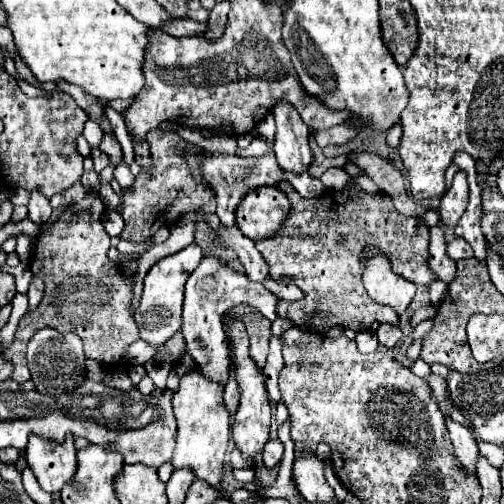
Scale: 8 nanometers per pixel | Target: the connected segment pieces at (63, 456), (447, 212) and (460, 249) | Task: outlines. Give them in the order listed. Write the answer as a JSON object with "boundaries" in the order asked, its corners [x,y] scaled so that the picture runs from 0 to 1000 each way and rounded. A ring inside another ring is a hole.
{"boundaries":[[[[60,863],[48,895],[56,927],[91,978],[119,974],[151,938],[151,891],[139,867],[131,867],[127,879],[111,879],[79,863]]],[[[909,339],[897,371],[873,395],[873,446],[877,450],[905,450],[925,407],[929,407],[929,359],[925,359],[925,343]]],[[[901,470],[893,482],[889,482],[889,494],[885,494],[885,506],[901,518],[913,518],[913,514],[929,514],[940,506],[933,482],[925,482],[925,474],[917,470]]]]}

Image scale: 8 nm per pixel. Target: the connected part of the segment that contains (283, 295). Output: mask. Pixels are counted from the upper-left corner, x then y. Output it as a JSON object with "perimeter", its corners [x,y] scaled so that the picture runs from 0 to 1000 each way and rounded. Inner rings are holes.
{"perimeter":[[[538,552],[522,558],[522,565],[546,583],[552,591],[571,597],[585,597],[603,589],[603,581],[587,565],[565,565],[563,562],[550,562]]]}

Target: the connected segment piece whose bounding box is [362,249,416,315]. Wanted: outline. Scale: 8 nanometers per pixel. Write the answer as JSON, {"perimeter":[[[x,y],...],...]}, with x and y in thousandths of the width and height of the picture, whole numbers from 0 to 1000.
{"perimeter":[[[726,494],[726,534],[718,562],[738,597],[770,605],[798,625],[825,581],[825,565],[782,546],[778,538],[766,538],[766,530],[774,530],[774,522],[750,502],[750,494]]]}

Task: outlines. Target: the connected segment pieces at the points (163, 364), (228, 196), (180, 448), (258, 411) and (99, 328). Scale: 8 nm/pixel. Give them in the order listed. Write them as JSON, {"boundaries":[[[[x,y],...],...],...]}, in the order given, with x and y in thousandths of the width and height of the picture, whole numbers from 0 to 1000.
{"boundaries":[[[[345,661],[329,681],[325,688],[313,692],[313,700],[286,724],[294,748],[306,756],[306,764],[317,764],[325,768],[329,764],[329,748],[333,740],[345,732],[345,724],[353,724],[353,716],[365,708],[369,700],[369,681],[365,681],[365,669],[361,661]]],[[[532,224],[528,232],[512,246],[510,260],[528,270],[536,304],[524,308],[524,312],[500,312],[500,315],[480,315],[480,312],[464,312],[456,304],[409,304],[409,300],[393,300],[393,296],[369,296],[369,292],[357,292],[357,300],[365,308],[389,308],[397,312],[397,339],[401,339],[401,351],[409,355],[409,363],[421,371],[425,387],[429,387],[429,399],[433,399],[433,415],[429,415],[429,427],[437,431],[440,446],[468,446],[468,411],[472,403],[480,399],[480,391],[496,379],[496,375],[508,375],[508,371],[524,371],[524,367],[552,367],[556,359],[575,359],[579,343],[567,343],[552,331],[548,323],[548,312],[544,312],[542,288],[548,248],[540,224]]],[[[373,740],[357,748],[357,772],[345,780],[341,808],[349,831],[349,887],[337,911],[345,931],[381,931],[389,950],[417,958],[421,966],[440,962],[444,946],[444,907],[456,875],[456,819],[440,804],[444,772],[409,756],[401,740]]],[[[444,629],[444,641],[452,645],[448,665],[460,681],[460,724],[464,724],[464,748],[476,772],[476,804],[472,815],[464,823],[464,839],[460,839],[460,867],[468,887],[480,895],[484,907],[504,907],[512,911],[512,903],[520,899],[524,883],[532,879],[532,859],[536,859],[536,796],[532,796],[532,780],[528,780],[528,764],[524,764],[524,744],[512,732],[512,724],[500,716],[496,708],[496,677],[488,665],[488,653],[480,649],[480,637],[472,633],[452,633]]],[[[175,379],[163,399],[135,407],[123,427],[103,442],[99,454],[83,458],[71,470],[67,486],[67,518],[63,518],[63,542],[91,562],[87,593],[79,605],[139,605],[139,645],[147,641],[147,657],[163,669],[167,677],[167,700],[175,712],[190,712],[214,728],[226,728],[242,716],[246,696],[254,685],[278,673],[274,645],[250,621],[258,605],[258,558],[262,550],[246,550],[238,542],[238,526],[222,522],[214,514],[214,494],[218,494],[218,466],[210,462],[202,446],[202,427],[206,427],[206,403],[194,383]]]]}

